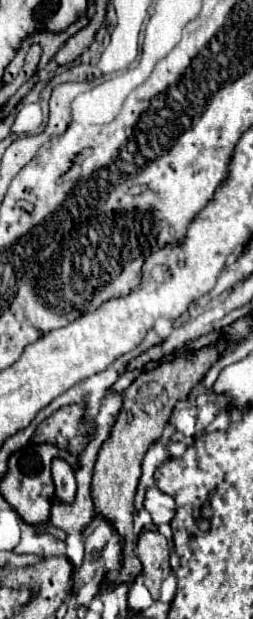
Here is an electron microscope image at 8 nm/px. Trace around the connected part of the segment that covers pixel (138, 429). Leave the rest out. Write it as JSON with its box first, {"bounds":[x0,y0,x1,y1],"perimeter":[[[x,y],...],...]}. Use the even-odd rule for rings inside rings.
{"bounds":[92,342,226,582],"perimeter":[[[218,342],[208,346],[200,352],[192,352],[188,356],[180,356],[168,364],[160,364],[156,370],[140,374],[130,388],[124,390],[124,406],[118,414],[118,420],[112,428],[112,436],[104,442],[102,450],[98,452],[98,460],[92,474],[92,502],[96,516],[106,518],[112,528],[122,536],[124,550],[122,550],[122,568],[116,576],[116,582],[134,582],[134,578],[142,572],[142,564],[134,554],[134,534],[132,534],[132,520],[134,520],[134,496],[140,478],[140,464],[148,448],[160,438],[164,426],[170,420],[170,414],[180,398],[184,398],[208,372],[208,368],[216,362],[218,354],[224,350],[226,342]]]}

